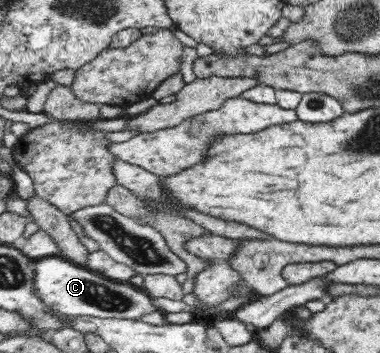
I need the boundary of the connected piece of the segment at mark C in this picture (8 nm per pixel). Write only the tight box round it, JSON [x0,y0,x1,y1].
[33,255,159,320]

